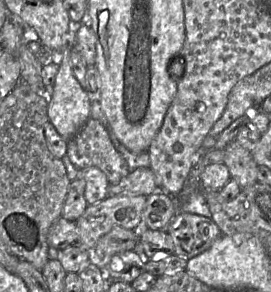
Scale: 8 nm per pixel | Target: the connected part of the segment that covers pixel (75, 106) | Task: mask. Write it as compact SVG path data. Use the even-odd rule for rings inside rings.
M62 61L51 90L48 118L57 132L68 140L91 117L91 97L73 74L72 65Z

